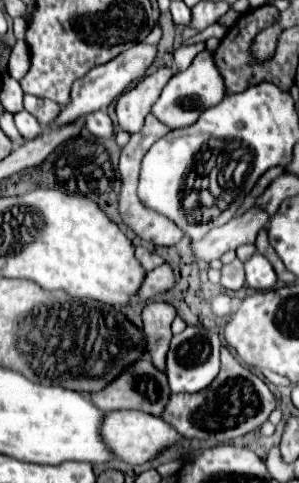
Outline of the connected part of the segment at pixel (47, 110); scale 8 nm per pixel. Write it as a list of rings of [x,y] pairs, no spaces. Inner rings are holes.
[[[25,94],[23,104],[25,104],[25,110],[29,114],[33,114],[43,128],[47,128],[55,120],[55,114],[59,114],[59,110],[61,110],[59,104],[55,104],[51,100],[43,100],[43,98],[31,96],[31,94]]]

